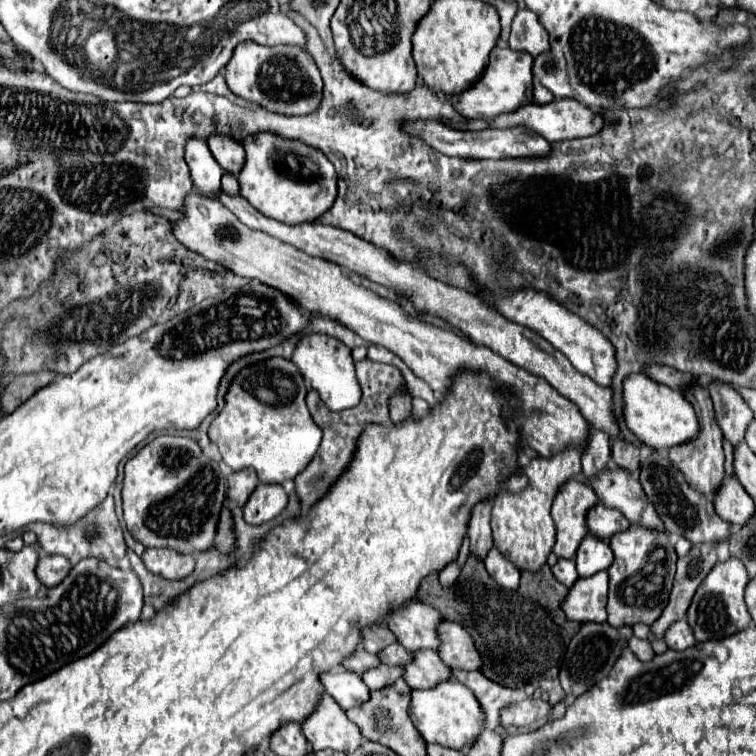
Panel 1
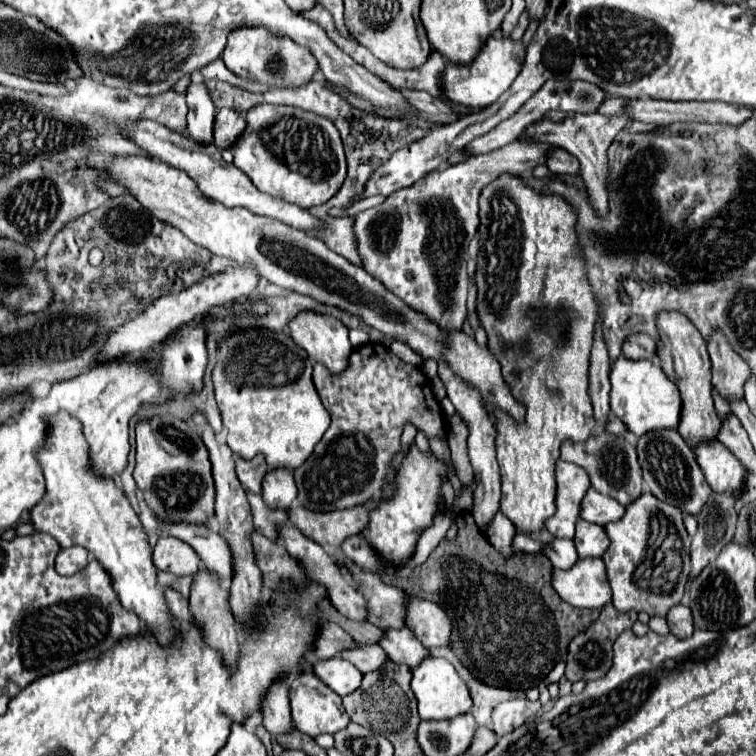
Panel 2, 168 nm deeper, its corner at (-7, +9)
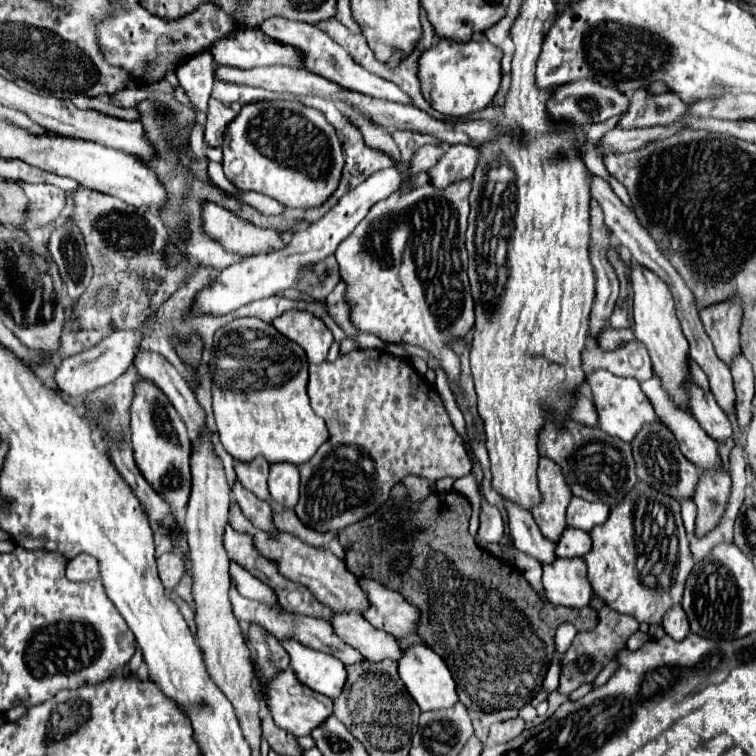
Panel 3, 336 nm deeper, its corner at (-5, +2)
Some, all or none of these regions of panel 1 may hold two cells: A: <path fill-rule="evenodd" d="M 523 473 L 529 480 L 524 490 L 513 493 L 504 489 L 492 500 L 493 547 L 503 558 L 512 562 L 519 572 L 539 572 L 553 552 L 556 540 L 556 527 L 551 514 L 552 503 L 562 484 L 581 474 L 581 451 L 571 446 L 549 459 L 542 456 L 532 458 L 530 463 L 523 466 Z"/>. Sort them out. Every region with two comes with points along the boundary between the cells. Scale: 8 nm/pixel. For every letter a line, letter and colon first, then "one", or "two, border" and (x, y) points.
A: one

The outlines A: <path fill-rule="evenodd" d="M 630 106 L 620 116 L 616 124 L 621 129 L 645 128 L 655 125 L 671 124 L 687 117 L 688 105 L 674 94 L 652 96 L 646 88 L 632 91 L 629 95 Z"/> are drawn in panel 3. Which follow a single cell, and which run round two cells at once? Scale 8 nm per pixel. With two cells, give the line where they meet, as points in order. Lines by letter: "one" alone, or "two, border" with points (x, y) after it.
A: one

